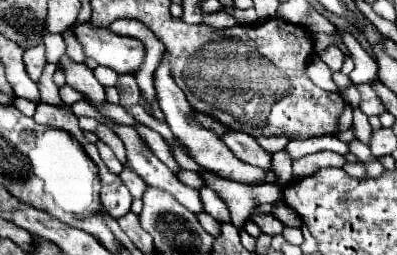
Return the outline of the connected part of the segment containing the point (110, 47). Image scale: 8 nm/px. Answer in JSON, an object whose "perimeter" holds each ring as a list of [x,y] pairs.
{"perimeter":[[[75,23],[75,35],[83,45],[83,51],[89,59],[99,65],[111,67],[119,75],[137,73],[143,65],[143,45],[131,37],[119,37],[115,33],[101,35],[97,27],[89,27],[89,23]]]}

